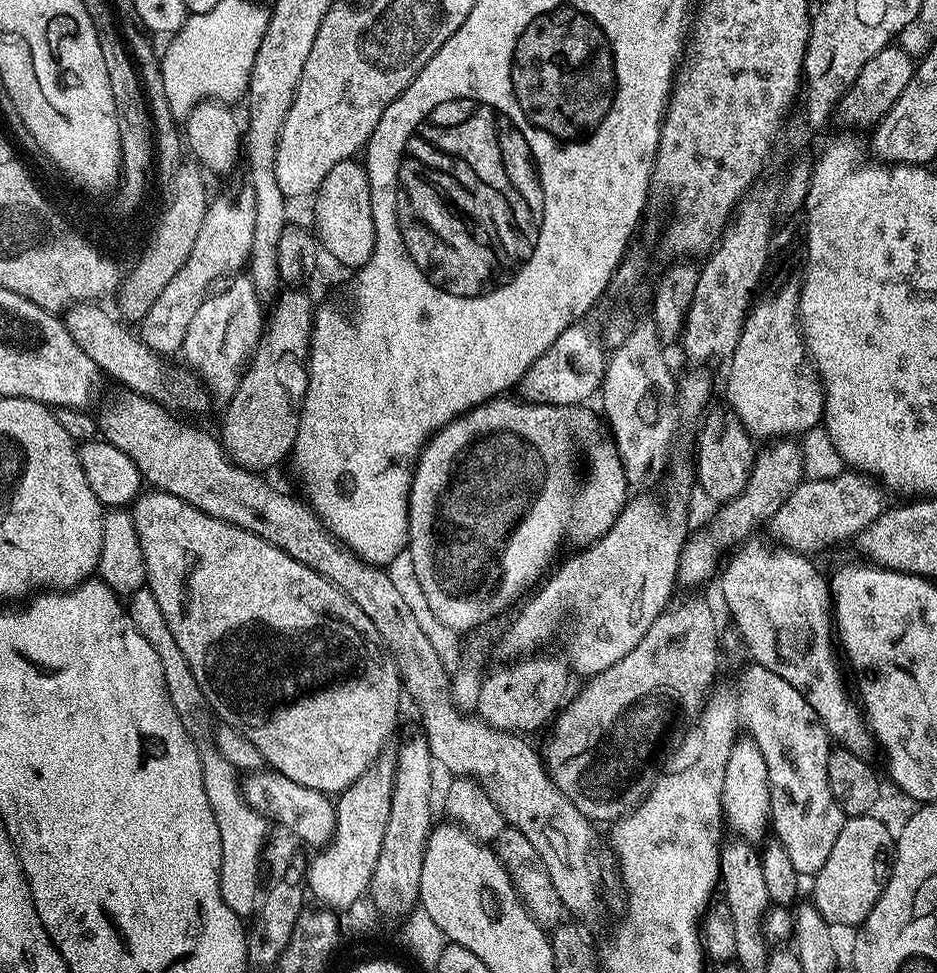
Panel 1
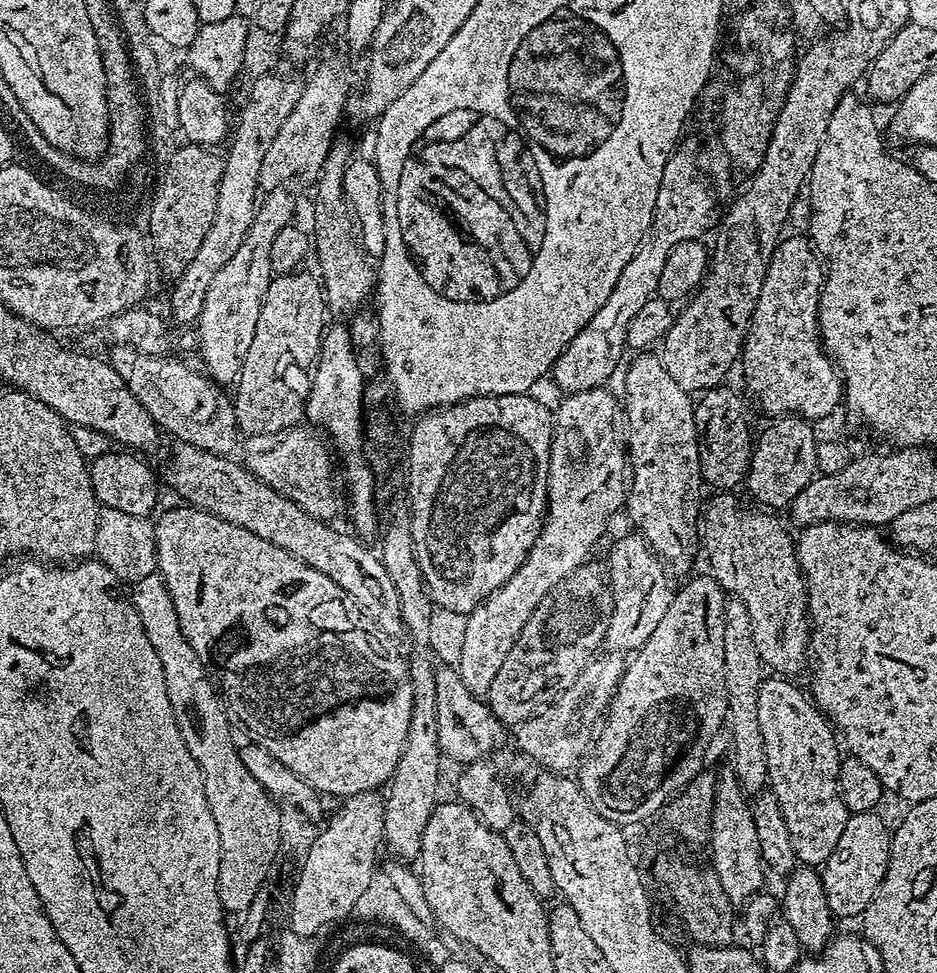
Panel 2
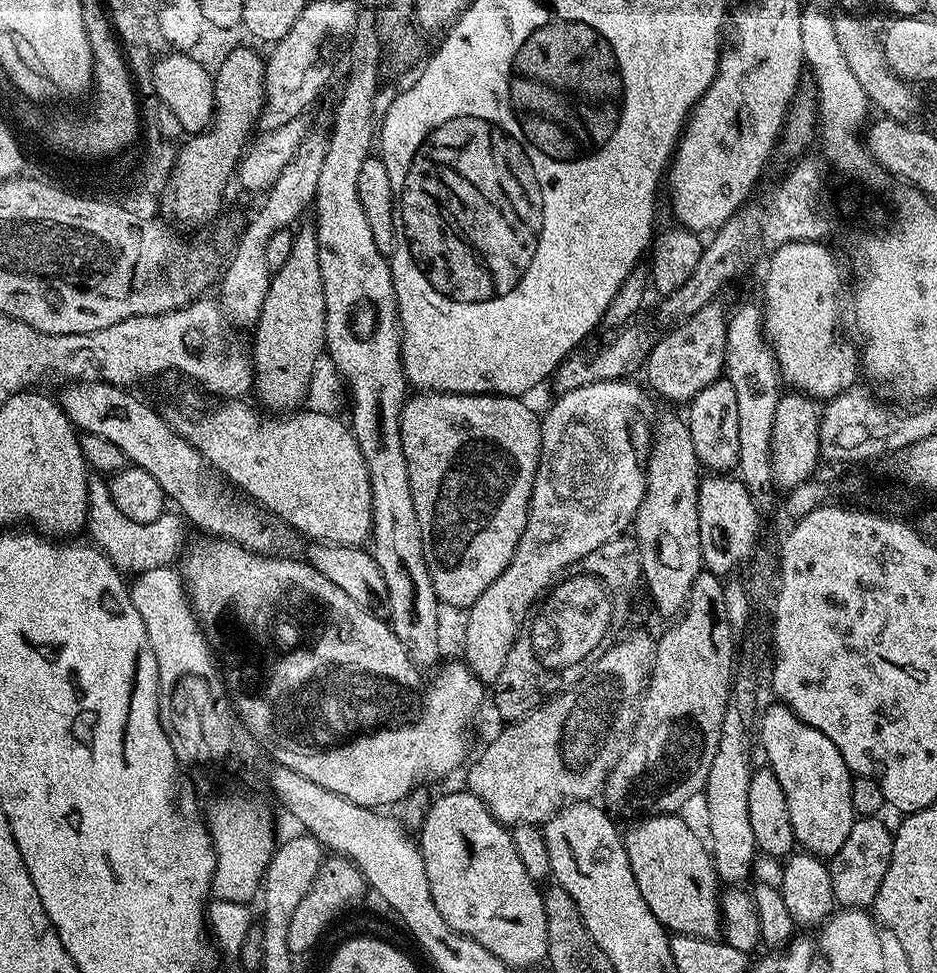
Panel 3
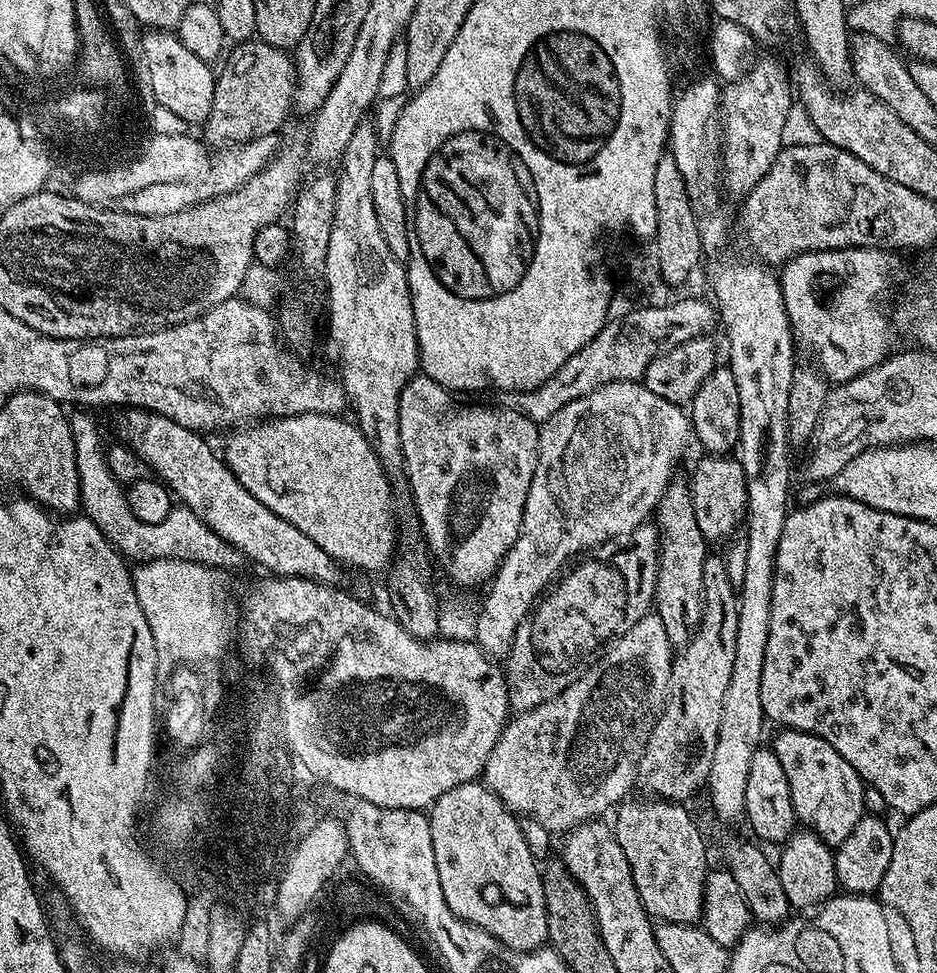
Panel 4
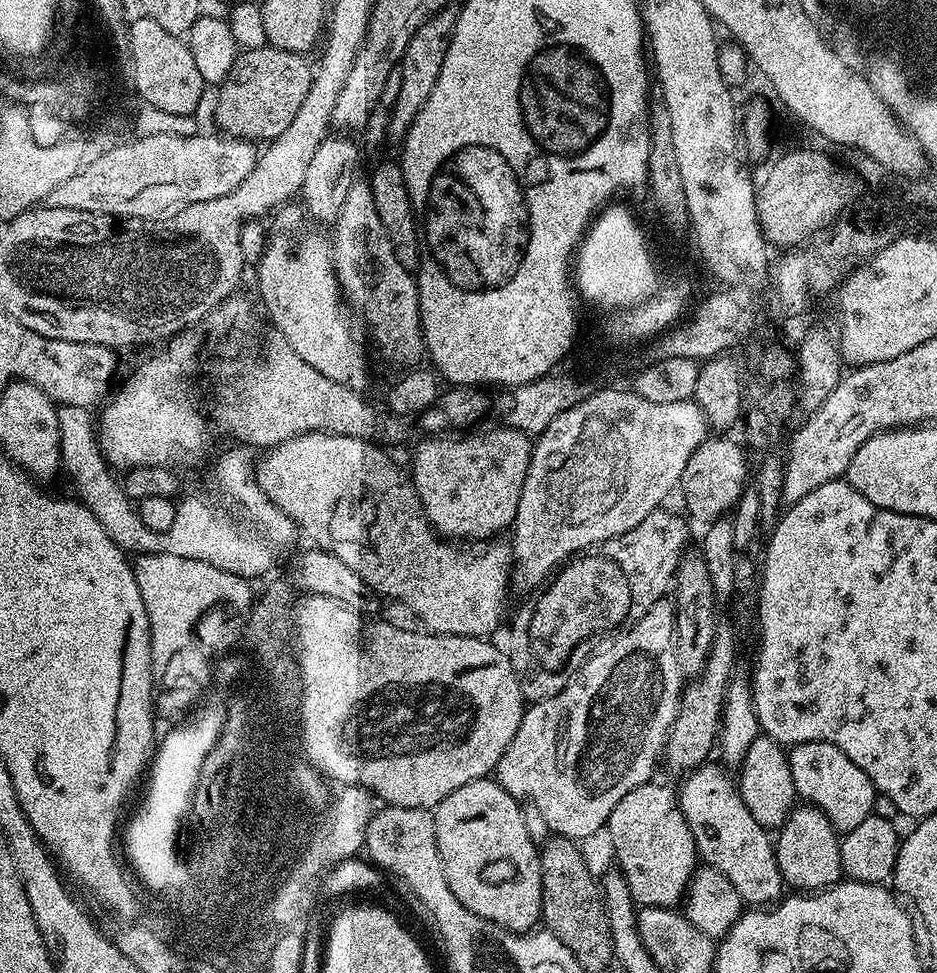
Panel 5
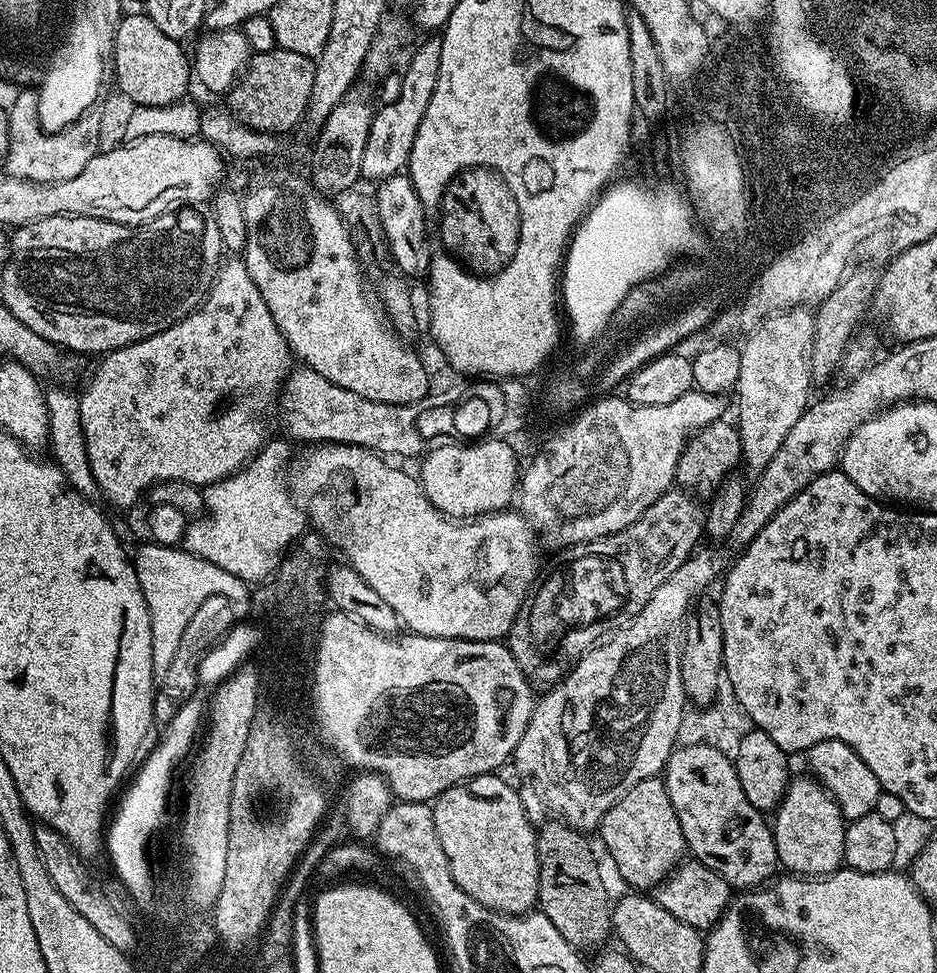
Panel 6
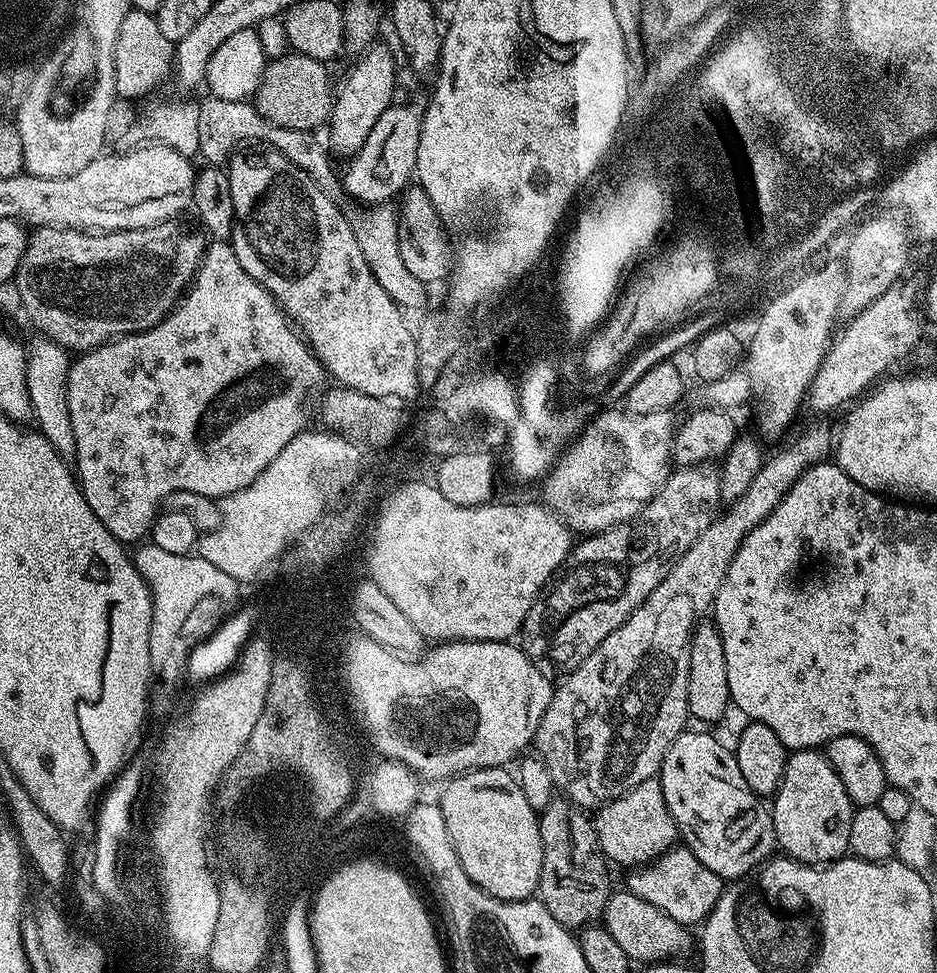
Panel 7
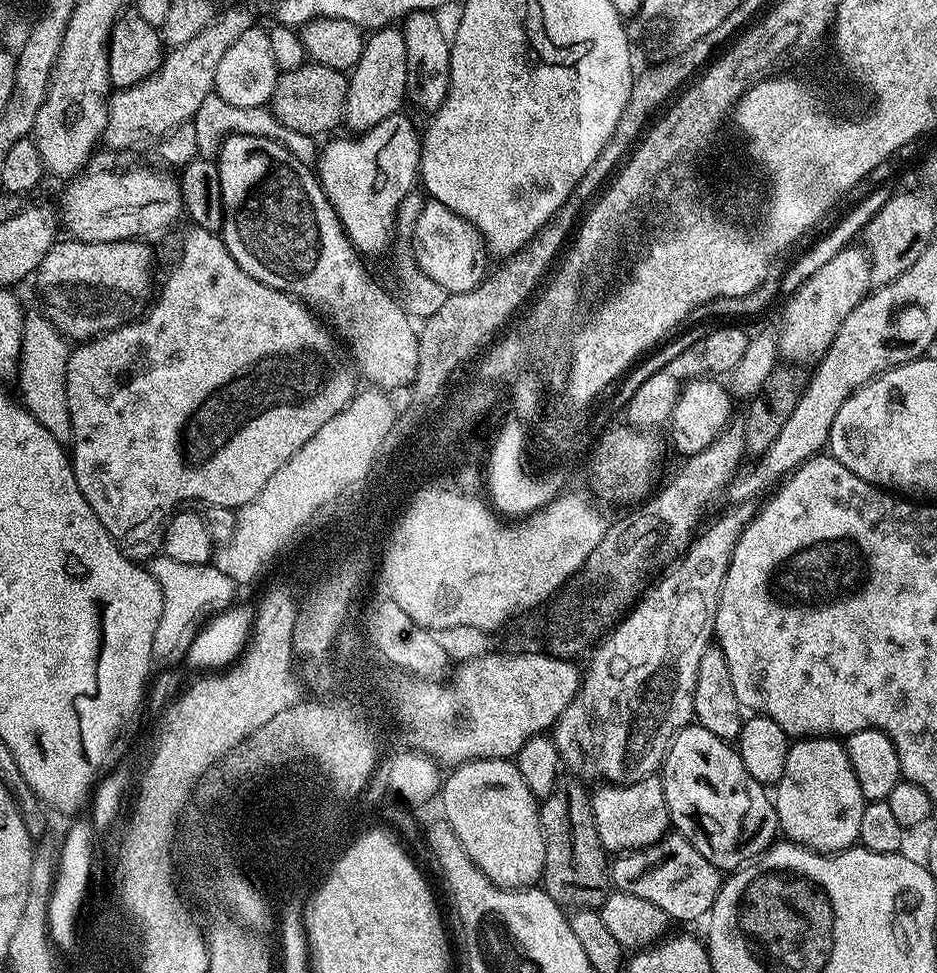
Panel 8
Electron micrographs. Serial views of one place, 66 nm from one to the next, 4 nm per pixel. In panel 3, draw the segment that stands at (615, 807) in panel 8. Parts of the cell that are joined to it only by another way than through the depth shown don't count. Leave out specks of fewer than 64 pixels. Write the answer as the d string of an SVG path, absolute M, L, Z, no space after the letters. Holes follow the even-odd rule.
M652 814L633 824L636 825L629 832L623 833L624 849L630 858L630 870L634 870L634 882L638 882L638 890L642 890L646 906L650 906L650 914L654 914L654 918L658 918L660 925L667 928L669 933L716 940L721 935L722 884L716 875L709 845L700 841L699 834L680 817L680 814Z

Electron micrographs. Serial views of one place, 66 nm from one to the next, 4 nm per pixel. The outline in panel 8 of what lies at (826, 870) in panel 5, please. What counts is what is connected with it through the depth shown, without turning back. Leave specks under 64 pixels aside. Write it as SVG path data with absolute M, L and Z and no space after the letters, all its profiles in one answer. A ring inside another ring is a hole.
M831 735L796 738L789 743L782 778L774 786L774 803L779 831L801 848L835 854L858 841L858 825L866 801L843 743Z

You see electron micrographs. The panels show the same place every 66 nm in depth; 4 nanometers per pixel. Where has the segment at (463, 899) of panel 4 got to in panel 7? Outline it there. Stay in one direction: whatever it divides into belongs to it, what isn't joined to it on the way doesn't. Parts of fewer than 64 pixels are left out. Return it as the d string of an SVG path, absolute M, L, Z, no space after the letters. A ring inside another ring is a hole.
M507 767L473 768L459 776L453 776L443 785L444 797L438 800L442 818L450 830L454 850L462 862L462 870L476 883L499 900L526 900L537 895L542 874L542 834L538 814L526 802L519 779L508 773Z

